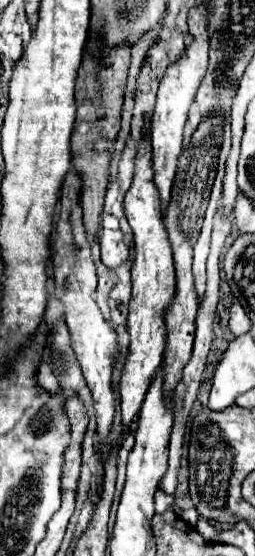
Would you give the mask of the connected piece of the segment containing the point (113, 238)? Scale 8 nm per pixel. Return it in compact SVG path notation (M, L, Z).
M103 230L99 238L99 246L101 246L101 262L107 268L117 268L129 256L129 248L123 242L121 230Z

